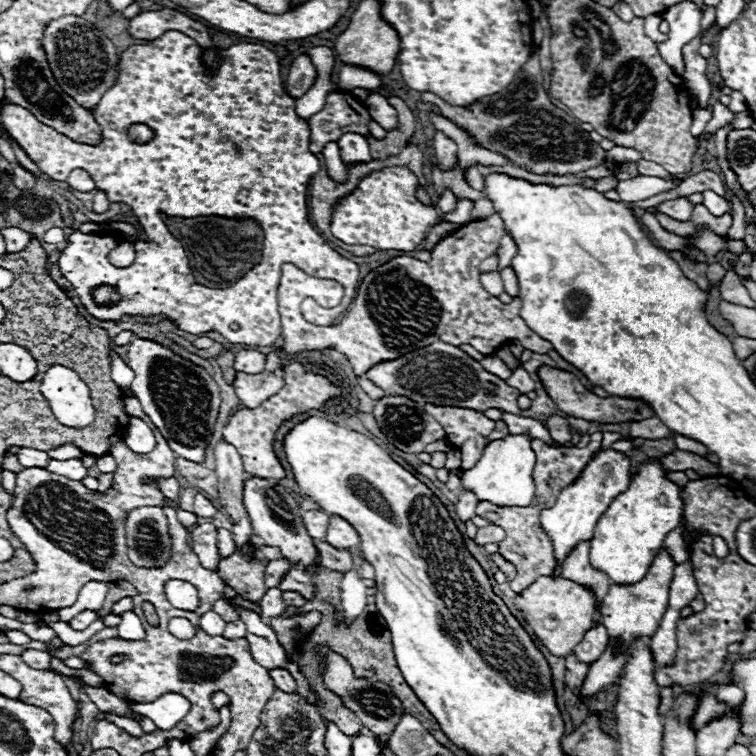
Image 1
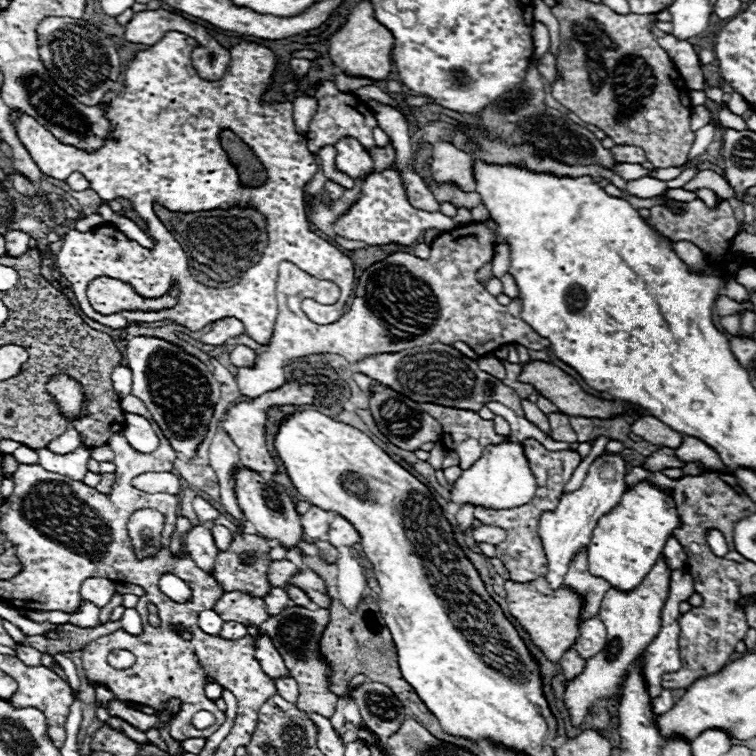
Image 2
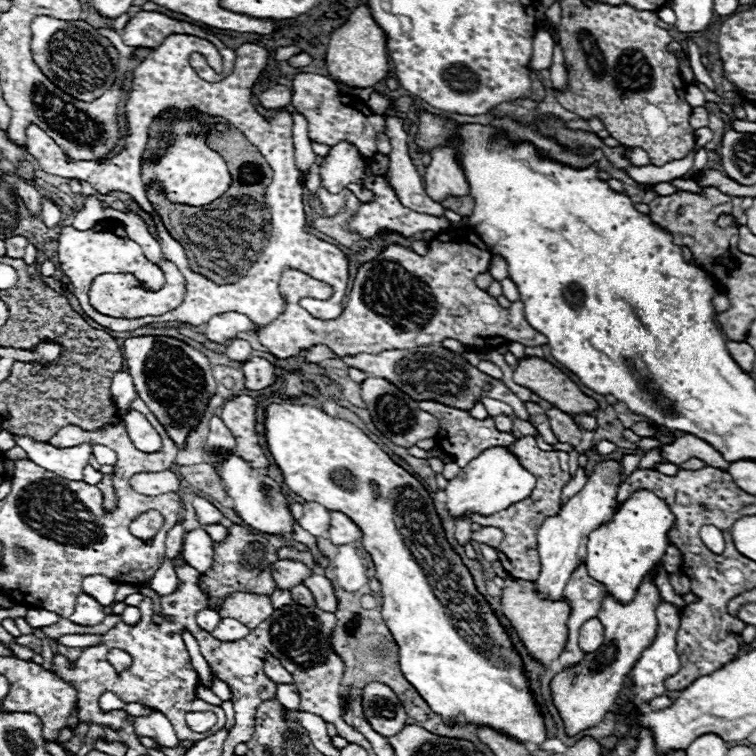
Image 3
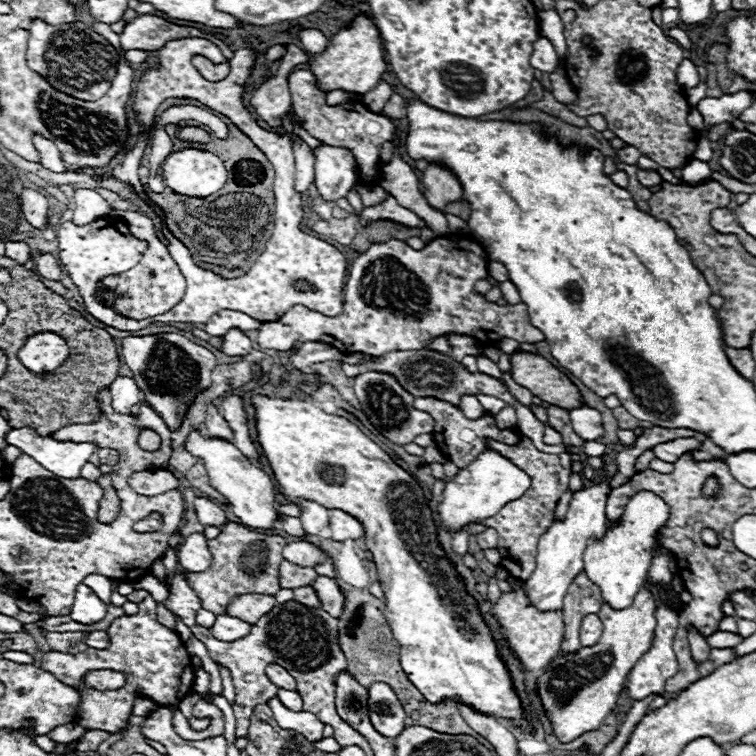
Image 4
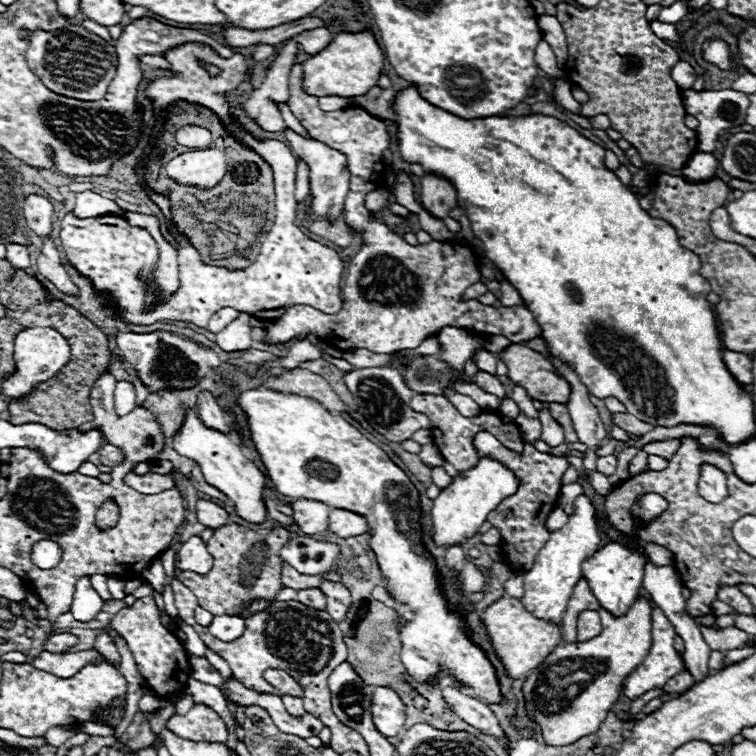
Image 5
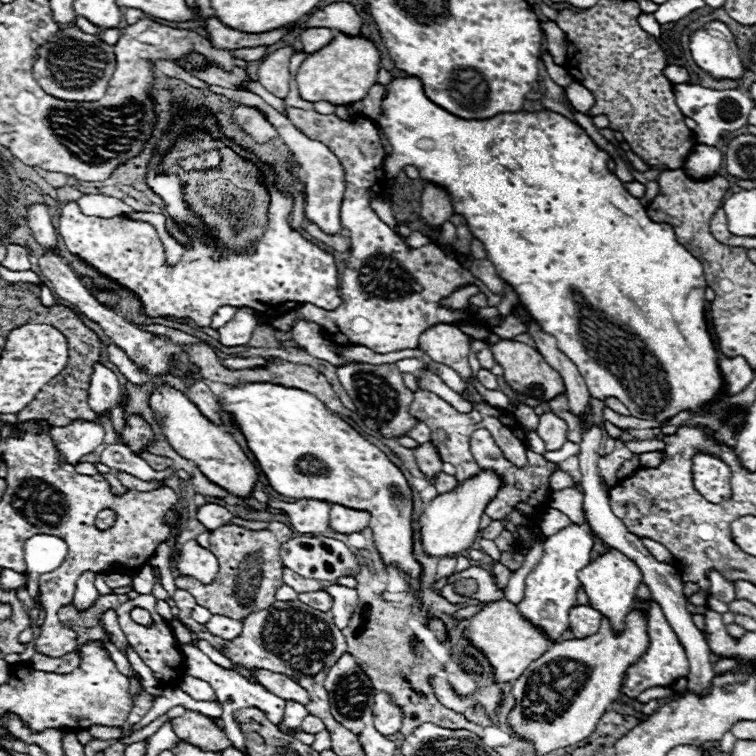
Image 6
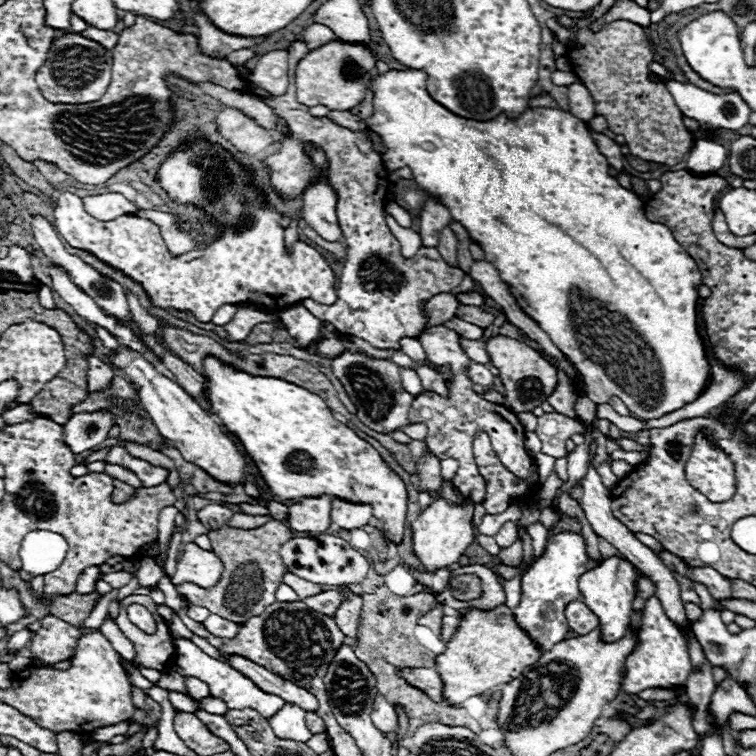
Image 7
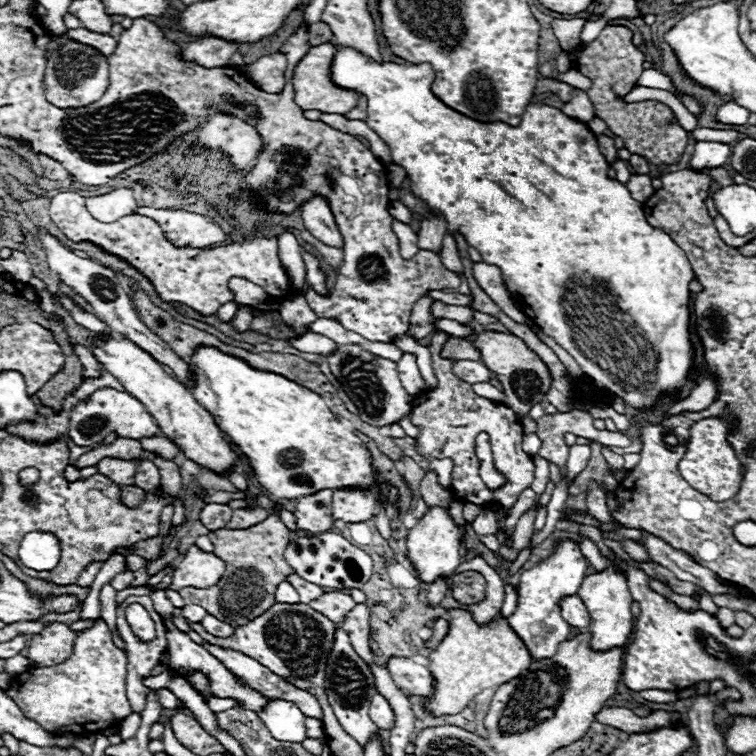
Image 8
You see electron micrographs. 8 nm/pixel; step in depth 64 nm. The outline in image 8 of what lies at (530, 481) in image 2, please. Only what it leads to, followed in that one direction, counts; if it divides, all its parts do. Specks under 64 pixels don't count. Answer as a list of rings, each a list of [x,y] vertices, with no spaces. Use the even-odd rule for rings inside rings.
[[[430,508],[416,522],[416,526],[408,534],[408,552],[406,552],[406,556],[414,564],[416,574],[418,574],[418,578],[420,578],[422,584],[436,582],[438,578],[446,578],[446,580],[450,578],[450,572],[454,572],[454,568],[462,562],[462,556],[460,556],[460,538],[464,534],[466,534],[466,530],[454,526],[452,518],[442,508]]]

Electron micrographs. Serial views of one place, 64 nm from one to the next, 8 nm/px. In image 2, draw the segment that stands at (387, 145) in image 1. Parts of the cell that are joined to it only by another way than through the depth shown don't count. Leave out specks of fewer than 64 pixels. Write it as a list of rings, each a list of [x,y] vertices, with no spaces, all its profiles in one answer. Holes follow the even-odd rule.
[[[392,144],[386,146],[386,148],[372,148],[370,156],[372,156],[372,162],[374,162],[374,172],[384,172],[386,168],[392,166],[392,158],[394,158]]]

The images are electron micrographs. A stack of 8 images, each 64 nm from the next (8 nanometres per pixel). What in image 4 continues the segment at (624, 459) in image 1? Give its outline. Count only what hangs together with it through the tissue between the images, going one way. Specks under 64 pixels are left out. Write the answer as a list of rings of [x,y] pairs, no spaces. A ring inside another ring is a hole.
[[[604,476],[602,482],[596,486],[590,486],[586,490],[580,490],[572,496],[570,508],[564,522],[552,522],[548,532],[542,534],[542,540],[538,542],[538,556],[536,556],[536,570],[532,572],[530,580],[526,580],[526,596],[532,606],[538,610],[562,610],[562,602],[566,596],[568,586],[572,580],[582,572],[582,556],[588,546],[590,538],[602,538],[604,536],[604,520],[606,520],[606,498],[610,492],[608,478]]]

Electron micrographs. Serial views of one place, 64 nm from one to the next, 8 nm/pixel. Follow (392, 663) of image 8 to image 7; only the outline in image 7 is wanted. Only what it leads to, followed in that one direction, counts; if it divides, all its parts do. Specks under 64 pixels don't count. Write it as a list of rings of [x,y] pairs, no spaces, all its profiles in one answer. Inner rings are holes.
[[[404,668],[400,676],[410,684],[426,692],[430,698],[442,702],[442,680],[432,668]]]

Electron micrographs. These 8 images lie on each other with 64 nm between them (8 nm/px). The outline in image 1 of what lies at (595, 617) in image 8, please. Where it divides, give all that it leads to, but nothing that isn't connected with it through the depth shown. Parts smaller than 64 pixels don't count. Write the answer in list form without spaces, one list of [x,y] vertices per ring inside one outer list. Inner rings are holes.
[[[648,460],[632,476],[630,488],[610,504],[610,512],[598,522],[590,540],[590,564],[602,570],[614,584],[636,584],[646,576],[668,532],[680,526],[680,522],[682,500],[678,486],[666,478],[666,470],[662,470],[658,462]]]

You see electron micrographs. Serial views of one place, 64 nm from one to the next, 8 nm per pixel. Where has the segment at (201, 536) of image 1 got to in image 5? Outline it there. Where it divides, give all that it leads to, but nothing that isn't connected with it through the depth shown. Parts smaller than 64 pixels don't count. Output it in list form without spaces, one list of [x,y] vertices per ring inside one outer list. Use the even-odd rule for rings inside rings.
[[[192,536],[178,548],[178,562],[176,568],[182,572],[196,572],[200,576],[206,576],[212,570],[214,558],[206,550],[204,542],[198,536]]]

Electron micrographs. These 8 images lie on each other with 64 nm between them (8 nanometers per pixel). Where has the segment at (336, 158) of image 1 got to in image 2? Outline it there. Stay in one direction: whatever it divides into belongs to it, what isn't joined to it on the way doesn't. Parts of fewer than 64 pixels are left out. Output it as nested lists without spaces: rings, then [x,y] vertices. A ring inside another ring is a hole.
[[[324,146],[324,148],[320,148],[320,150],[316,152],[316,156],[318,156],[318,160],[320,160],[320,166],[322,166],[326,178],[330,178],[330,180],[342,184],[344,188],[354,188],[354,180],[350,180],[350,178],[346,178],[344,174],[340,174],[340,172],[334,170],[334,156],[336,156],[336,148],[334,148],[334,146]]]

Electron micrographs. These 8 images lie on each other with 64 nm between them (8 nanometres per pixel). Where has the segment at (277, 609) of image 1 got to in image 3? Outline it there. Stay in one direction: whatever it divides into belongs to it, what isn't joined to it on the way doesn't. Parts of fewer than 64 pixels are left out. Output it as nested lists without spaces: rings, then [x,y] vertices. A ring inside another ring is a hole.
[[[274,590],[274,592],[270,594],[270,598],[272,598],[274,608],[282,608],[282,606],[286,606],[286,604],[292,604],[292,594],[290,594],[290,590]]]

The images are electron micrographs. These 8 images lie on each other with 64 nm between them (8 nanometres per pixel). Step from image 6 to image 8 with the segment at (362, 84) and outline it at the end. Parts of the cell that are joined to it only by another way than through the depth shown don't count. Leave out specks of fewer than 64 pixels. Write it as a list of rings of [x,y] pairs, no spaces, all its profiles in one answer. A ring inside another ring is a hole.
[[[320,44],[320,46],[310,48],[310,52],[294,68],[294,78],[292,78],[294,102],[300,108],[304,108],[304,110],[320,110],[322,114],[346,114],[356,106],[356,102],[358,102],[356,92],[340,90],[330,82],[332,56],[334,56],[334,46],[332,44]]]

